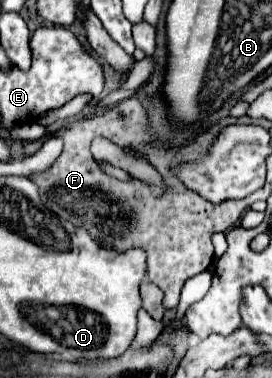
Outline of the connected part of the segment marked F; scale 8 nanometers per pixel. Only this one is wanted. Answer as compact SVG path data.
M128 98L112 110L98 114L90 120L62 126L52 132L52 136L58 136L64 142L62 154L48 170L32 174L30 180L38 186L44 210L50 210L60 218L72 220L74 226L88 230L90 236L102 246L116 250L136 246L144 248L148 252L148 278L164 292L164 308L172 310L178 306L184 282L204 272L212 264L212 234L228 230L230 224L240 218L244 208L252 204L252 200L210 204L196 192L186 188L184 182L172 174L172 164L166 164L166 172L162 174L170 188L164 190L164 196L160 200L152 198L148 186L136 178L132 182L120 182L102 174L90 154L92 138L104 136L118 146L132 146L146 156L152 144L142 144L134 138L138 136L138 130L144 130L142 126L148 126L146 112L136 98Z

